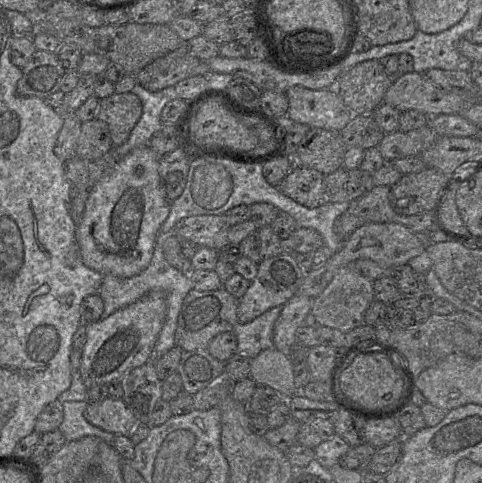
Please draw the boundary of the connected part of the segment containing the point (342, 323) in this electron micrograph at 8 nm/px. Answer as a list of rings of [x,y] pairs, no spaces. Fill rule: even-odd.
[[[353,263],[337,270],[331,282],[314,298],[310,313],[316,326],[348,332],[364,325],[364,315],[373,301],[373,281],[359,273]]]

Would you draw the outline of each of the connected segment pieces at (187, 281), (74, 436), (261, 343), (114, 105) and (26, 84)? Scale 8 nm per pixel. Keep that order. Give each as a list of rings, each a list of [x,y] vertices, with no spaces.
[[[156,243],[149,265],[139,274],[129,278],[120,278],[110,274],[102,275],[102,283],[97,292],[103,300],[103,312],[100,319],[104,319],[115,311],[134,303],[151,291],[163,291],[166,298],[165,321],[148,358],[148,362],[155,363],[163,354],[175,347],[177,318],[184,298],[193,289],[192,281],[189,277],[190,273],[191,271],[185,274],[171,266],[164,258],[161,248]]]
[[[86,401],[63,402],[63,420],[58,430],[61,431],[67,442],[75,441],[86,436],[95,436],[110,444],[114,434],[88,423],[84,417],[88,405]]]
[[[282,306],[264,312],[248,323],[238,323],[232,330],[237,340],[237,352],[248,359],[262,350],[273,347],[273,327]]]
[[[116,93],[100,99],[96,118],[106,123],[112,147],[122,145],[142,115],[142,102],[132,93]]]
[[[36,49],[27,64],[21,68],[17,91],[19,95],[43,100],[60,90],[66,72],[57,53]]]

